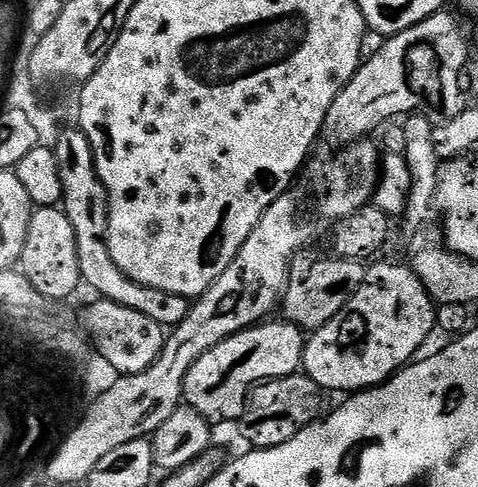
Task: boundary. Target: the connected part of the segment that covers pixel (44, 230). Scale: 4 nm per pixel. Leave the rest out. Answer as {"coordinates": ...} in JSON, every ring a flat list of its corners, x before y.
{"coordinates":[[60,205,39,206,34,209,31,224,27,224,27,240,19,269,42,299,69,298,82,285,79,272,79,250,75,244,75,228]]}

